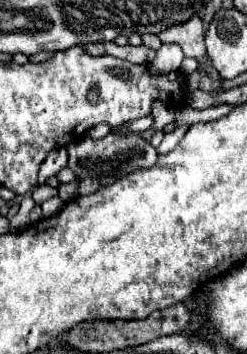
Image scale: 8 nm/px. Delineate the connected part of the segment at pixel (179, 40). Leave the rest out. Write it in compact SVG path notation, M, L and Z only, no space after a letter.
M193 16L191 20L183 22L183 24L177 24L177 26L171 26L171 28L165 30L163 34L159 34L161 42L175 42L175 44L179 44L179 46L183 48L185 56L195 58L195 60L201 64L201 70L205 70L205 74L207 74L213 82L221 84L223 80L219 78L217 70L213 70L213 66L211 66L211 62L209 62L203 36L205 36L205 26L203 26L203 22L199 20L199 16Z

